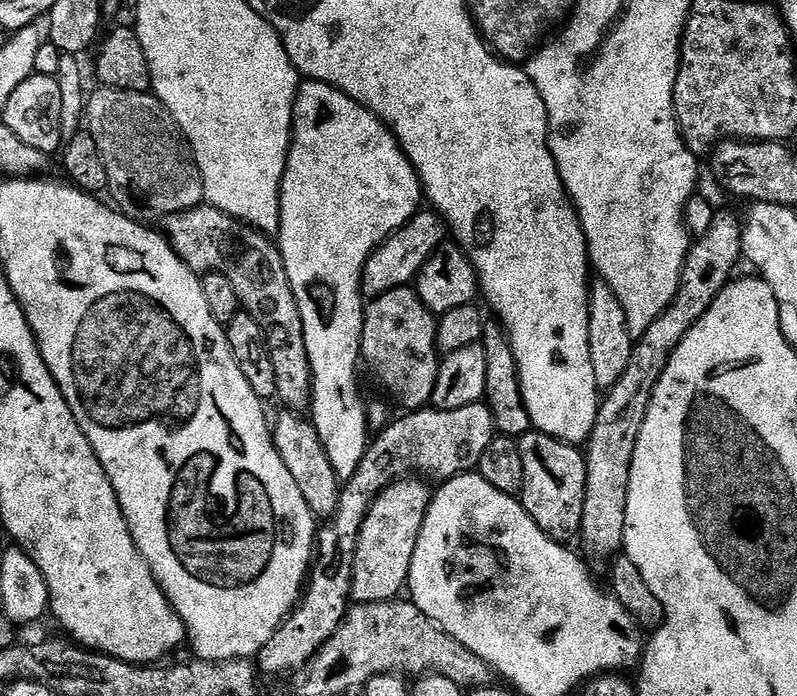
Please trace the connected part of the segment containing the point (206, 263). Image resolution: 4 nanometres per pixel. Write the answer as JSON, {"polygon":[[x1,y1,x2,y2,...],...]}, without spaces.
{"polygon":[[207,202,199,208,164,217,162,232,178,258,182,258,192,272,217,272,230,281,230,286,234,286,238,293,241,309,251,314,266,334,270,362,274,362,279,403,284,403,283,407,288,410,307,409,313,402,312,367,306,354,302,314,298,314,298,302,294,298,279,247,264,233]]}

